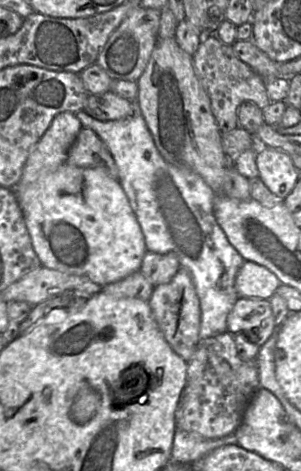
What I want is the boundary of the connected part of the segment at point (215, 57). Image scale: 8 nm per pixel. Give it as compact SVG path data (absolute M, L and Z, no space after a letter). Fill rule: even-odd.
M203 30L201 43L193 55L195 73L210 98L211 112L221 133L239 127L238 108L244 101L253 101L261 109L270 103L266 80L234 53L232 45L223 43L216 33Z

